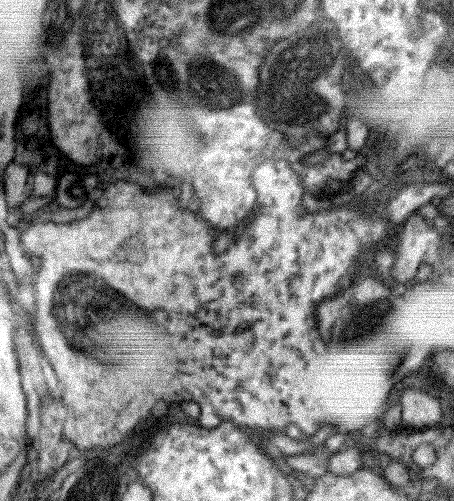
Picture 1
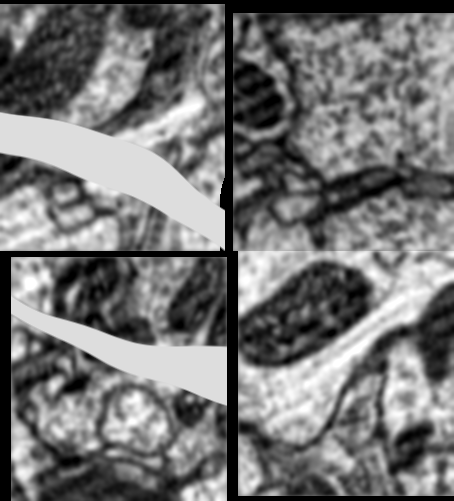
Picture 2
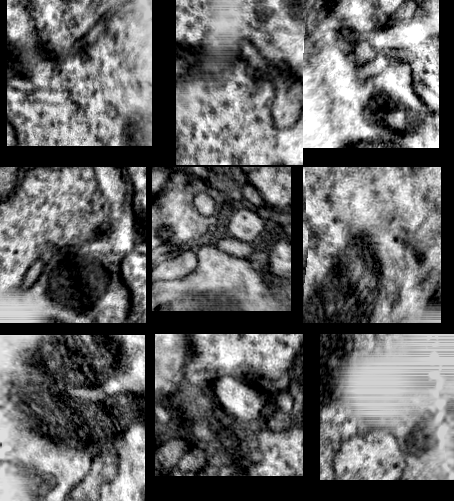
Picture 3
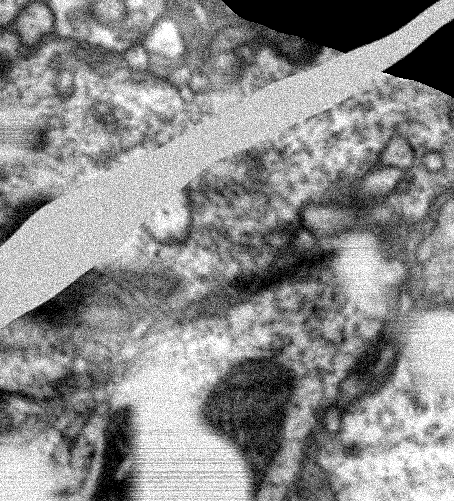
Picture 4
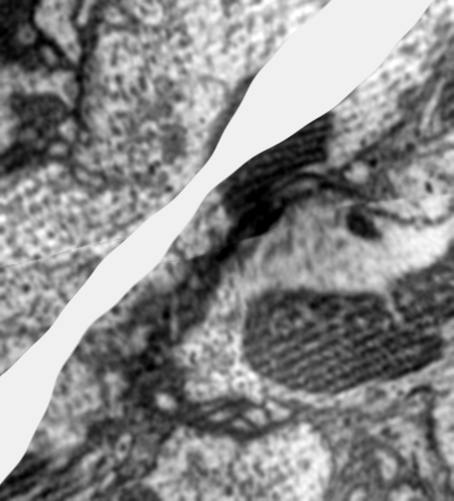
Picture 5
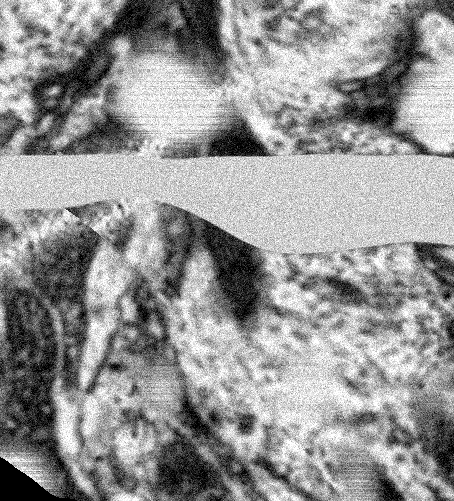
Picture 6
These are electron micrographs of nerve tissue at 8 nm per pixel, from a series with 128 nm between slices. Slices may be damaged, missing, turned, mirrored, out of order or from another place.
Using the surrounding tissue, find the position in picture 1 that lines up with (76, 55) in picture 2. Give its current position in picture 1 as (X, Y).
(101, 84)

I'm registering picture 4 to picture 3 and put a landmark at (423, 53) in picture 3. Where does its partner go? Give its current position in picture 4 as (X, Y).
(65, 442)

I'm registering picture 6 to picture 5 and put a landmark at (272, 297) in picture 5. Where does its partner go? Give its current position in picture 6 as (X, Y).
(132, 228)

